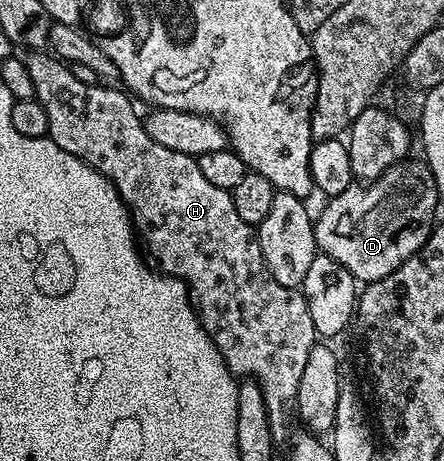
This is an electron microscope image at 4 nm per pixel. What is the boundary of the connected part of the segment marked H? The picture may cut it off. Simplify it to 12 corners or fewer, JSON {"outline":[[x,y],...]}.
{"outline":[[26,57],[47,136],[119,191],[276,445],[309,350],[302,291],[132,97]]}

